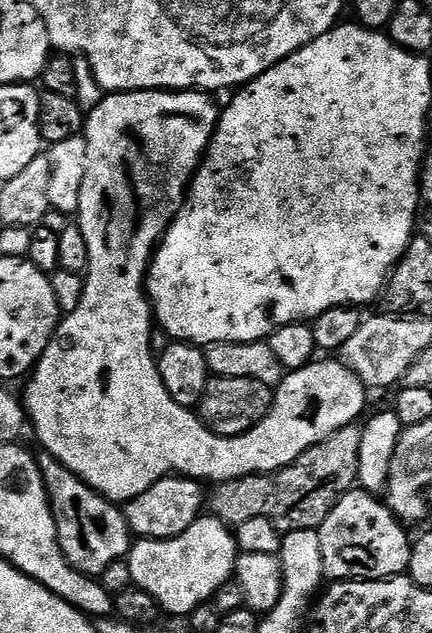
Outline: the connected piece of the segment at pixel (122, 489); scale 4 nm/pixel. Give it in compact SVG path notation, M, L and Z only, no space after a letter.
M115 92L113 94L106 94L101 97L103 100L95 106L94 109L89 109L86 117L86 127L84 129L84 135L88 142L88 166L84 170L84 186L80 186L80 206L76 213L76 227L84 234L84 240L88 242L88 258L90 259L90 267L86 269L84 273L84 283L82 285L82 297L80 302L76 306L76 310L65 313L61 317L58 325L58 333L55 334L54 340L48 346L48 350L44 350L44 354L39 358L38 363L34 365L34 371L29 373L28 379L25 381L26 384L26 396L24 395L24 411L28 417L29 423L34 424L34 432L38 435L38 440L42 443L41 447L45 451L50 452L62 463L62 465L73 472L76 476L81 476L85 480L89 488L93 488L96 492L101 492L107 500L113 500L115 502L125 502L127 500L134 500L140 494L144 494L144 490L148 490L148 486L152 486L156 482L160 482L165 476L189 476L191 480L197 480L199 482L207 482L206 480L214 480L213 482L221 482L224 480L235 480L241 476L264 476L267 472L279 472L282 468L287 468L292 462L296 462L302 457L302 455L312 446L316 446L320 442L327 440L332 434L336 434L341 428L347 428L349 424L355 423L359 418L358 415L366 408L366 395L368 395L368 389L363 384L361 378L349 368L346 363L338 358L318 358L311 362L306 368L301 368L295 372L287 372L286 377L283 378L281 384L278 385L274 394L274 405L271 406L270 412L267 416L259 422L252 430L248 430L242 436L217 436L212 429L207 428L202 423L201 419L191 409L180 406L172 398L172 394L168 394L168 390L164 390L164 382L160 378L158 373L158 362L156 359L155 349L150 349L150 331L155 331L156 324L152 319L152 305L150 303L150 297L148 295L148 273L150 270L150 262L154 259L154 253L158 251L158 246L161 244L163 237L166 232L169 231L171 224L174 221L174 217L178 215L178 212L182 208L182 204L186 201L186 197L190 190L190 181L194 179L195 172L198 171L199 164L202 163L210 146L210 137L213 136L214 132L218 128L218 117L220 115L219 105L214 105L209 95L205 92Z

